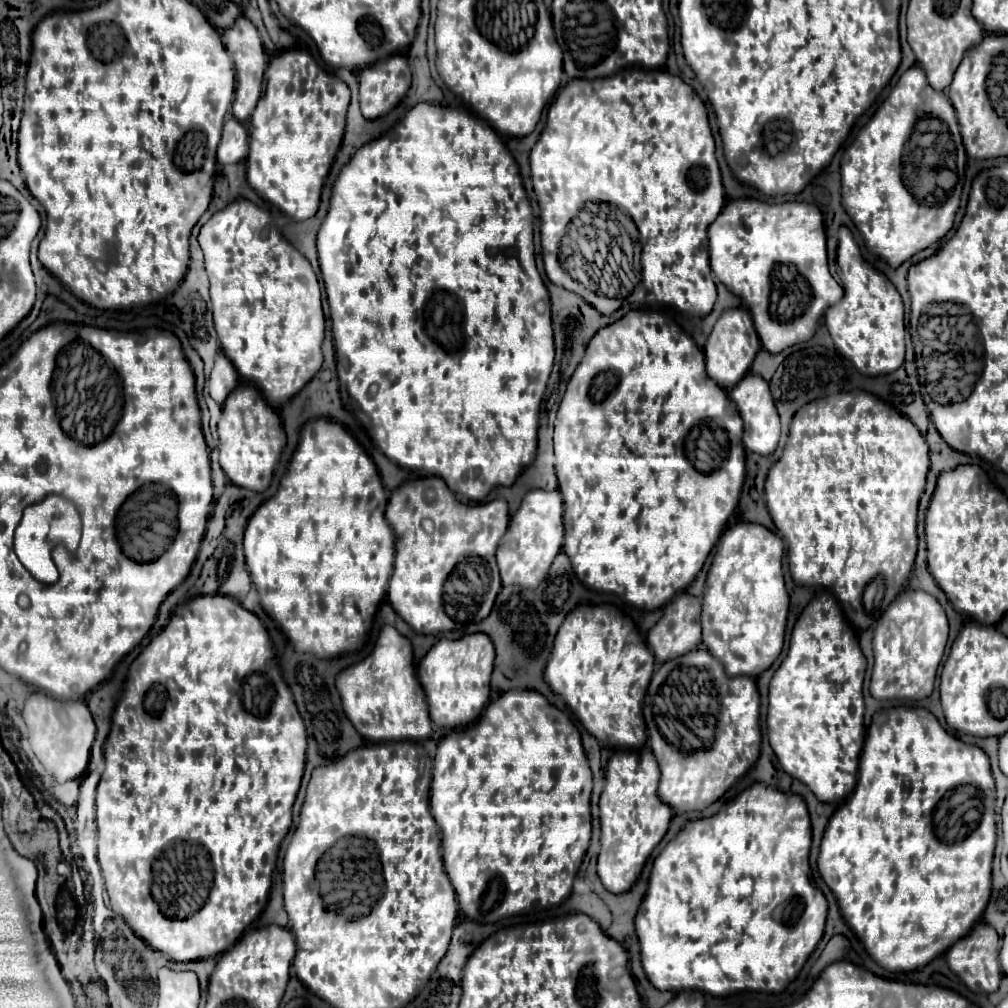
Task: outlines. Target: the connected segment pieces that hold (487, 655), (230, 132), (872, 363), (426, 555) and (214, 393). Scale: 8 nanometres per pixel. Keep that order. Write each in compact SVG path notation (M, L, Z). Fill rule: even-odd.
M484 633L466 635L450 641L440 639L420 661L418 681L426 693L432 721L442 729L460 729L474 723L484 711L490 695L490 673L494 663L494 649L490 637Z
M226 115L222 139L218 145L218 163L240 163L248 155L248 131L246 127L236 121L232 115Z
M842 227L838 245L838 275L844 287L844 297L826 311L826 327L840 355L850 359L864 375L888 375L904 361L904 305L894 285L864 263L852 233Z
M440 477L416 479L392 493L386 521L396 535L396 561L388 599L416 633L456 631L488 617L502 589L494 553L508 527L508 505L504 499L484 505L462 505ZM422 519L432 519L432 533L422 529Z
M220 353L220 357L216 359L216 365L210 373L210 381L208 381L210 397L218 405L222 405L236 385L238 385L238 373L236 373L234 365L224 357L224 353Z

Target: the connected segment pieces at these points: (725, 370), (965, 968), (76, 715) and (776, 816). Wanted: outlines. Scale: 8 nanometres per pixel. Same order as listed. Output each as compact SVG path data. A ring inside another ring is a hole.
M742 307L728 309L720 315L720 319L716 321L706 341L706 347L704 347L706 371L722 389L732 389L736 381L740 381L750 371L750 365L758 351L760 351L760 339L756 337L756 329L752 325L750 313Z
M980 921L970 931L970 935L964 937L964 941L956 941L956 945L952 945L952 949L946 955L946 961L948 961L950 971L956 973L970 991L974 991L974 993L994 993L1000 985L1000 979L1002 979L998 953L1000 953L1000 937L998 937L996 929L992 929L988 923Z
M32 693L26 699L22 717L28 725L28 739L32 751L42 761L42 765L52 773L56 783L76 779L86 771L90 759L90 747L96 735L96 725L84 701L62 703L44 693Z
M754 783L744 793L740 793L734 801L726 803L716 815L708 819L690 821L678 835L672 839L662 853L656 857L648 893L640 905L640 911L636 915L636 935L640 941L640 953L642 953L642 967L650 979L650 983L660 991L684 991L684 989L700 989L714 997L724 997L736 991L766 991L766 993L782 993L790 981L796 979L800 969L804 967L810 953L816 949L818 941L824 935L824 923L826 923L826 911L828 903L820 889L814 887L814 881L809 865L809 853L812 843L812 831L808 809L804 809L804 801L798 795L792 793L780 793L776 789L770 789L764 783ZM784 903L784 915L772 917L778 905Z

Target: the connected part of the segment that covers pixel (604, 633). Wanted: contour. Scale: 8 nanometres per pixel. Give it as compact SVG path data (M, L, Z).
M580 605L560 625L544 681L568 703L592 737L612 747L642 747L646 743L642 701L652 671L654 657L630 617L609 605Z

